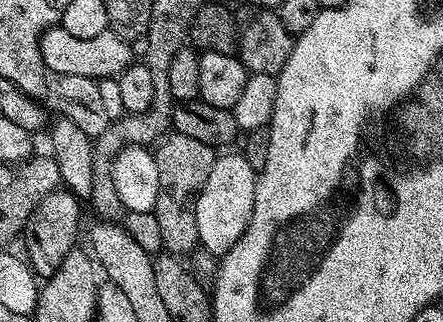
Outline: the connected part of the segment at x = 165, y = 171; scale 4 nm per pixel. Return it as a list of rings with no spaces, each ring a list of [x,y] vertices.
[[[171,134],[154,149],[154,153],[159,171],[159,193],[157,194],[154,214],[157,223],[161,226],[161,242],[168,253],[190,254],[199,244],[195,200],[205,186],[209,172],[214,166],[217,157],[216,149],[205,146],[205,142],[197,142],[197,138],[185,138],[178,134]]]

